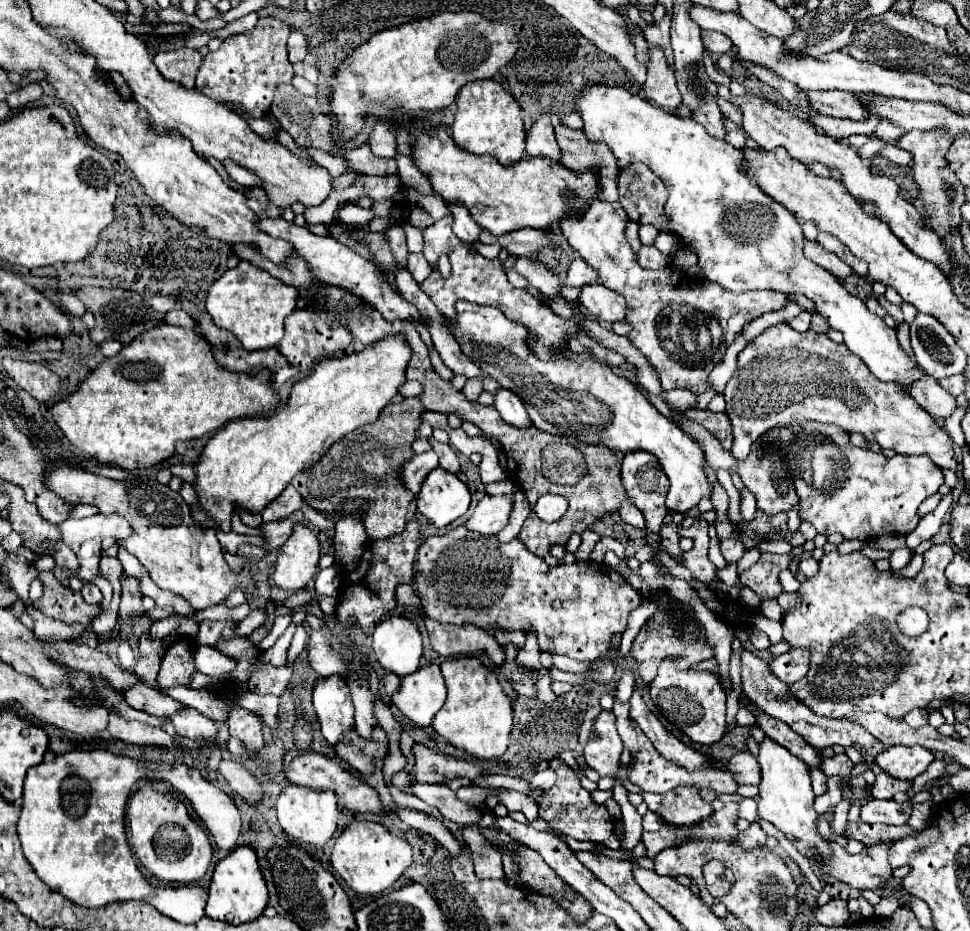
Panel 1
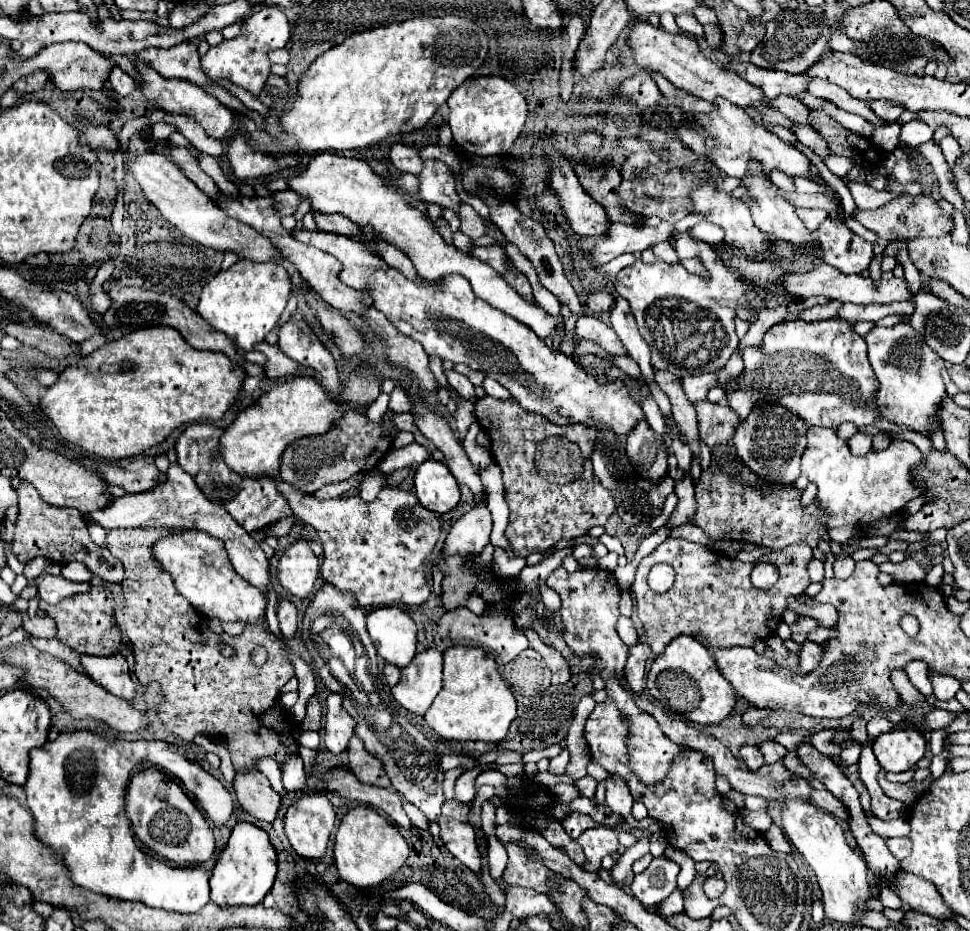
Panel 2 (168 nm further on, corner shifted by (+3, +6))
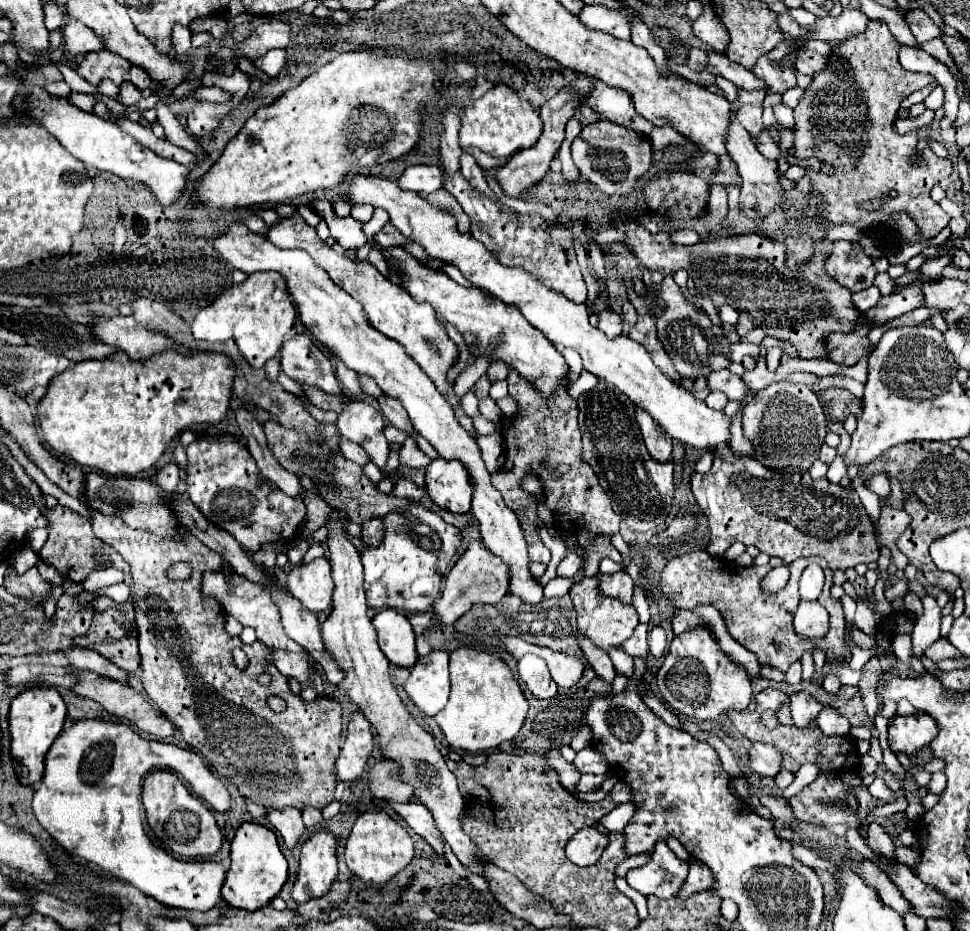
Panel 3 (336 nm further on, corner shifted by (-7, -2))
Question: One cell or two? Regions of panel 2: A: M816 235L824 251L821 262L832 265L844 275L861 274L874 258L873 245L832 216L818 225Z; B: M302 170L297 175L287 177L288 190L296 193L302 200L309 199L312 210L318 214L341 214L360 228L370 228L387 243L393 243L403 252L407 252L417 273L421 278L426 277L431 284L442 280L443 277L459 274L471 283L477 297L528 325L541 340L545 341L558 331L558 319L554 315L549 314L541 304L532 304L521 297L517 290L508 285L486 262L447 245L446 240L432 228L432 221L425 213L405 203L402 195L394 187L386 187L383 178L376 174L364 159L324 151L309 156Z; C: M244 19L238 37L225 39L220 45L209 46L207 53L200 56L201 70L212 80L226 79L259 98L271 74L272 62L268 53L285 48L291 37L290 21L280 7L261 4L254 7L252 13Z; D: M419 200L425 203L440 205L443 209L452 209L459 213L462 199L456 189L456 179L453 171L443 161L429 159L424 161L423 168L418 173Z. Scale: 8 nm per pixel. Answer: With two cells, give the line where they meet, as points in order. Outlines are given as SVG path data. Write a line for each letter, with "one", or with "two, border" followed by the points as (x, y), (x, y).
A: one
B: one
C: one
D: one

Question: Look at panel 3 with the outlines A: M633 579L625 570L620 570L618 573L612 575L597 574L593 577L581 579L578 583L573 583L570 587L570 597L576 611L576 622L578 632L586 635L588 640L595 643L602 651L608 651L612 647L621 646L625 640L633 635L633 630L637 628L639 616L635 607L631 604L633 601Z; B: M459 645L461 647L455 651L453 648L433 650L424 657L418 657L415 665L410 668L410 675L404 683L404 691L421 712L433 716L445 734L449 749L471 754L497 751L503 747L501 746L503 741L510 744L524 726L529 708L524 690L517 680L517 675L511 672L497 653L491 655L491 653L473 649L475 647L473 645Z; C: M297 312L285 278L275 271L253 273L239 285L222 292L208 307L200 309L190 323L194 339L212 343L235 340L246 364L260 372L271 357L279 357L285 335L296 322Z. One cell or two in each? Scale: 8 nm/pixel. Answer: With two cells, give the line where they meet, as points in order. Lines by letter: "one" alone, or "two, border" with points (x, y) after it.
A: two, border (597, 575), (597, 584), (606, 595), (615, 596), (619, 600), (630, 604)
B: two, border (449, 649), (447, 655), (449, 693), (444, 705), (433, 716)
C: one

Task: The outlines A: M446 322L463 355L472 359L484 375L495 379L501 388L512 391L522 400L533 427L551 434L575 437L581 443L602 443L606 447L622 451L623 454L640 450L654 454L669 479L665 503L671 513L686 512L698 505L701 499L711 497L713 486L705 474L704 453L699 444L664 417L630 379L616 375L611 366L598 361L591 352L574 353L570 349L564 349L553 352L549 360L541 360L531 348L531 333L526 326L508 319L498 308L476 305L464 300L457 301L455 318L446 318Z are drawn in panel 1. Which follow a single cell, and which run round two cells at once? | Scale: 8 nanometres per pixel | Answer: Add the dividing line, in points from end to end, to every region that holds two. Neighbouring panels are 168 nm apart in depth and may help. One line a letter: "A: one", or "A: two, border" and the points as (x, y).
A: one

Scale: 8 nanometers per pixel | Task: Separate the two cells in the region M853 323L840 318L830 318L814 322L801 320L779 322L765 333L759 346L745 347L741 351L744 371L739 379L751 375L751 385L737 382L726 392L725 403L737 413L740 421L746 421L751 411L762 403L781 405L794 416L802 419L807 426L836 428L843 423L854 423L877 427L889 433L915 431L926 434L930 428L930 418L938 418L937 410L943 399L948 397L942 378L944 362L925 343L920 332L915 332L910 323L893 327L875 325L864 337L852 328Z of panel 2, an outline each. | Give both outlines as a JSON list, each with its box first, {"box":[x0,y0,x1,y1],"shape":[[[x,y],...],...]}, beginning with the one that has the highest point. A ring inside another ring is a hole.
[{"box":[725,318,912,433],"shape":[[[840,318],[814,322],[801,320],[779,322],[765,333],[759,346],[741,351],[744,371],[739,379],[751,375],[751,385],[737,382],[726,392],[725,403],[746,421],[751,411],[762,403],[781,405],[807,426],[836,428],[843,423],[877,427],[889,433],[912,431],[908,425],[899,425],[880,417],[876,405],[878,381],[870,365],[868,349],[862,335],[852,328],[853,323]]]},{"box":[863,323,948,434],"shape":[[[910,323],[893,327],[875,325],[863,338],[872,372],[878,381],[876,405],[879,407],[880,417],[926,434],[930,428],[930,418],[938,418],[936,414],[939,404],[948,397],[941,375],[943,360],[925,343],[921,333],[912,329]]]}]

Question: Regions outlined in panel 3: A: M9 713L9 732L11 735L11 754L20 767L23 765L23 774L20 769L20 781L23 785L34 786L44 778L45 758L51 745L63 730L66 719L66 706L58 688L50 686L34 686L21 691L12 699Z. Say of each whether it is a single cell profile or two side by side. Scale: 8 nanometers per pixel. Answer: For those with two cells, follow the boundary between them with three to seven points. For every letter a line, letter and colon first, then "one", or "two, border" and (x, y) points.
A: one

